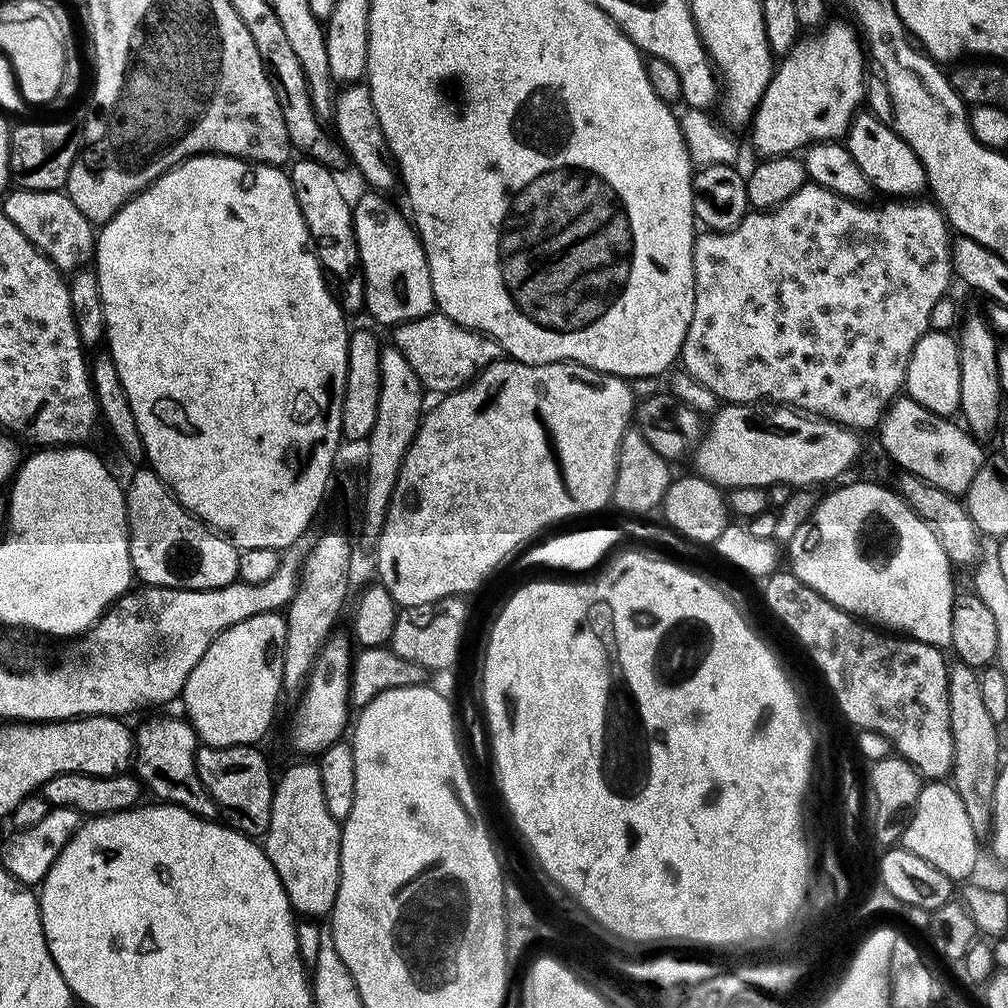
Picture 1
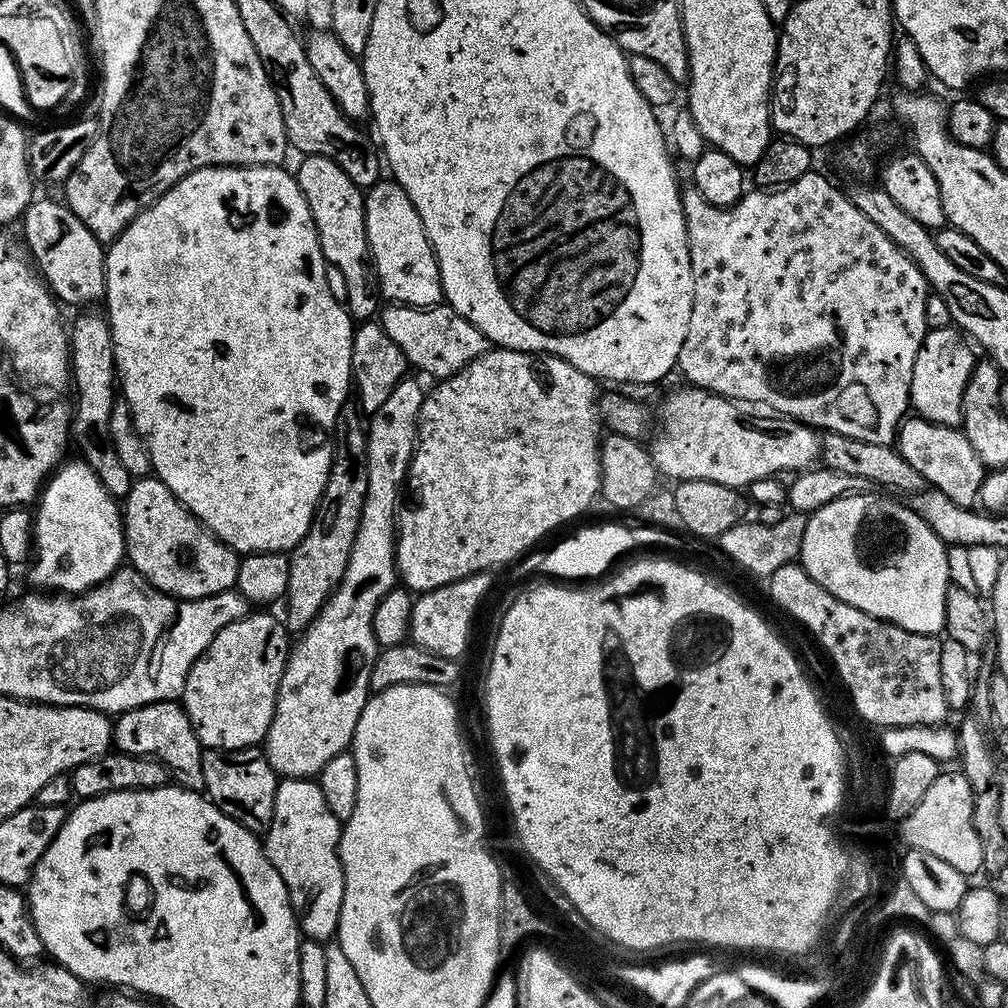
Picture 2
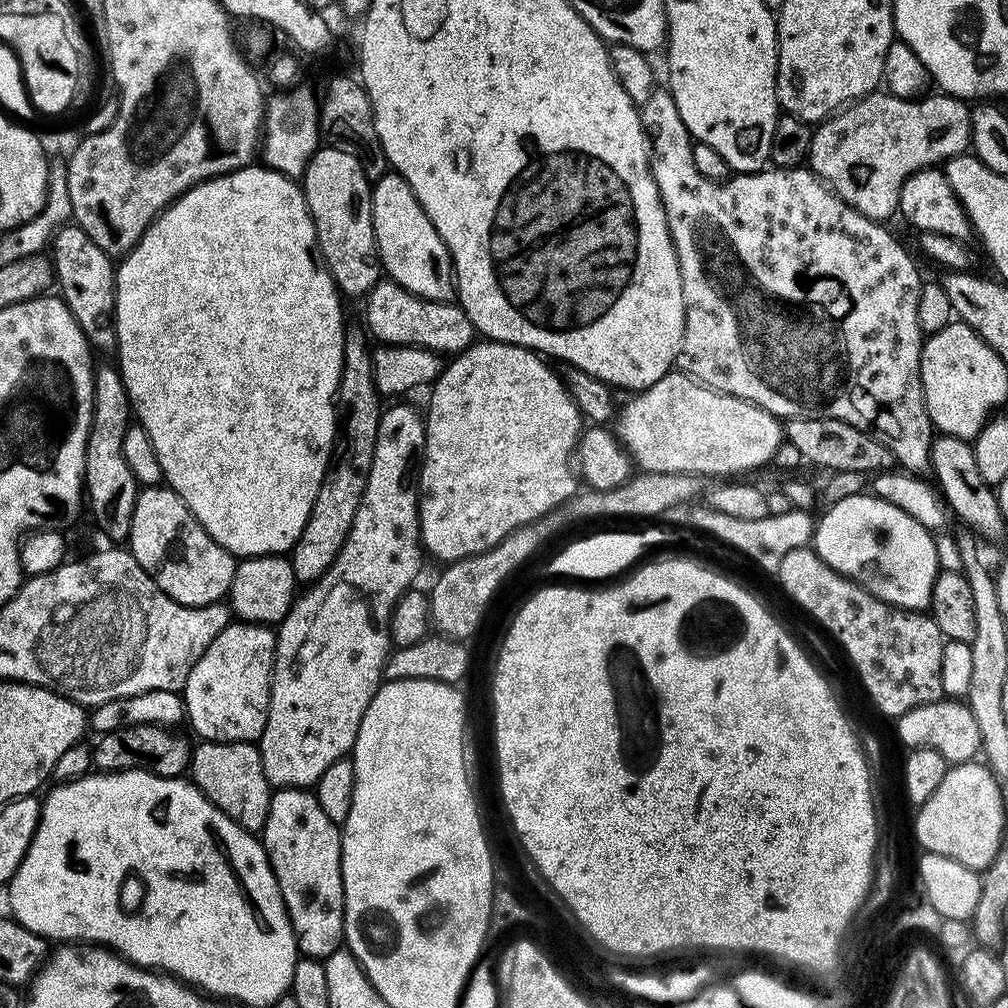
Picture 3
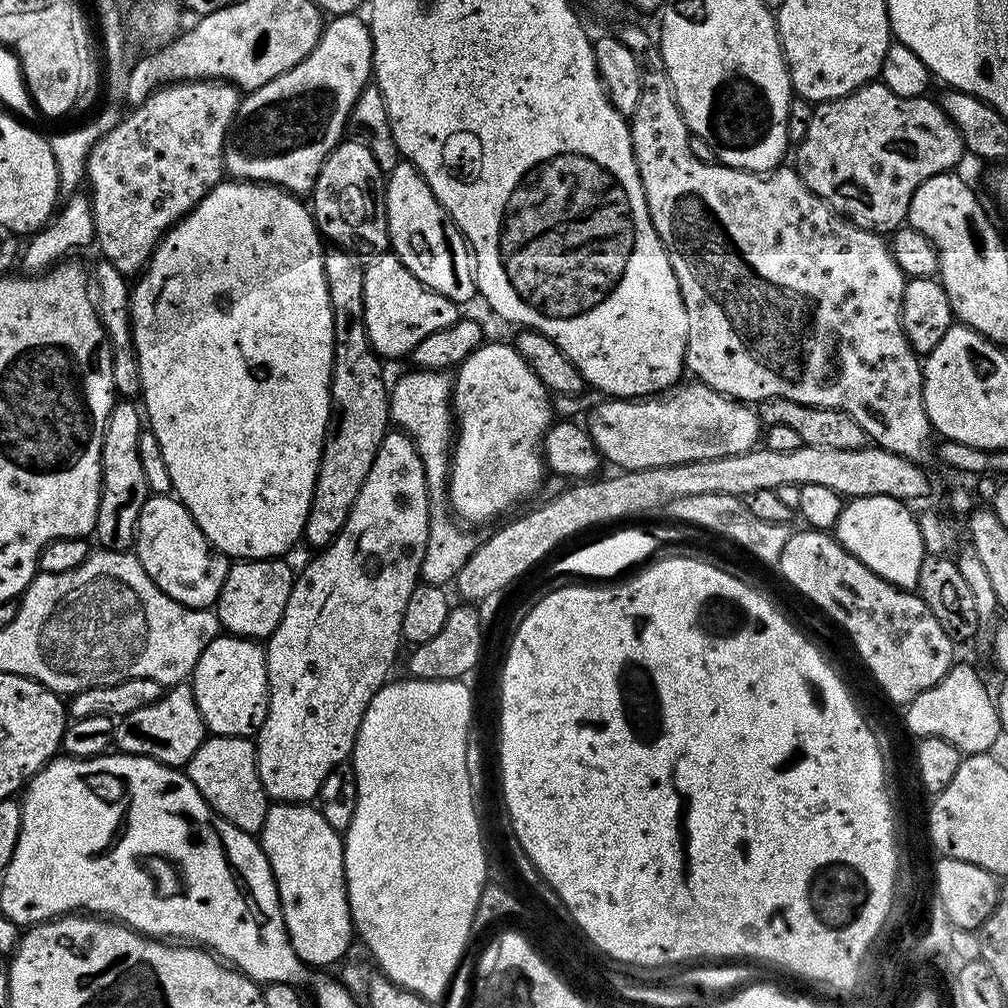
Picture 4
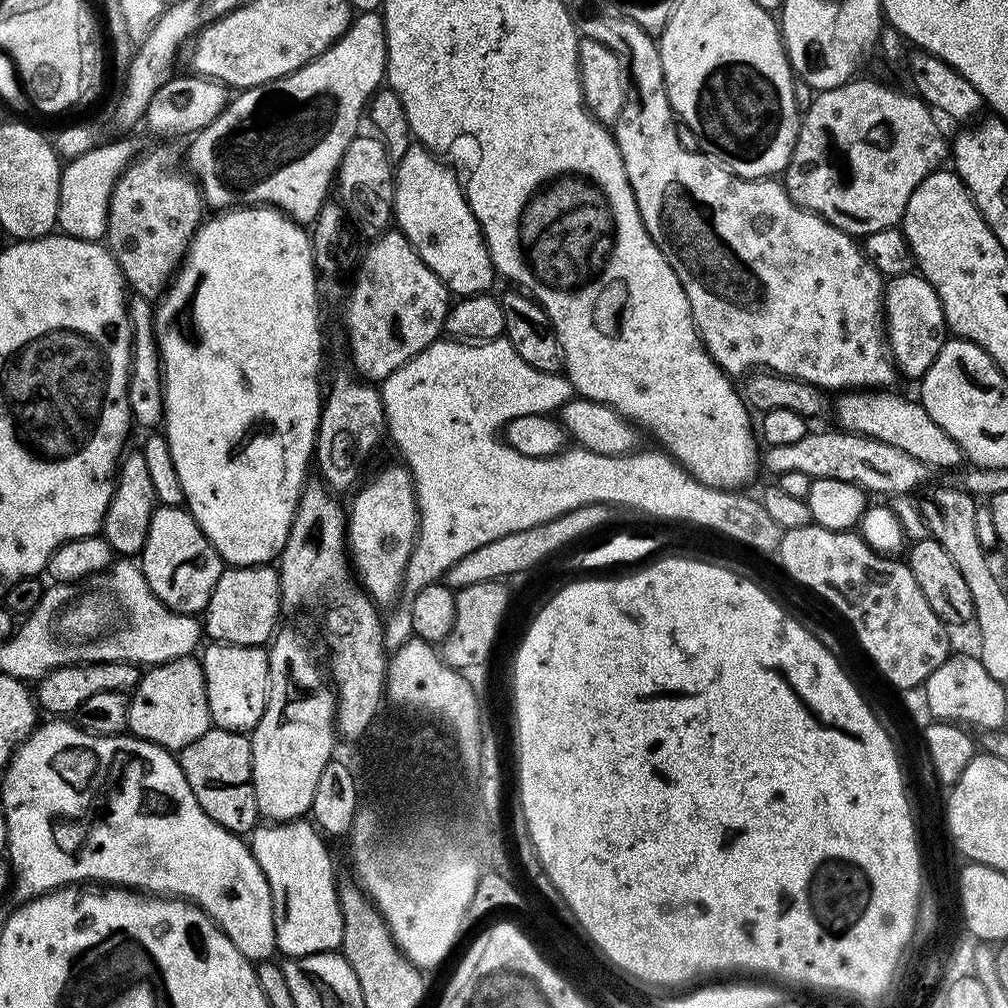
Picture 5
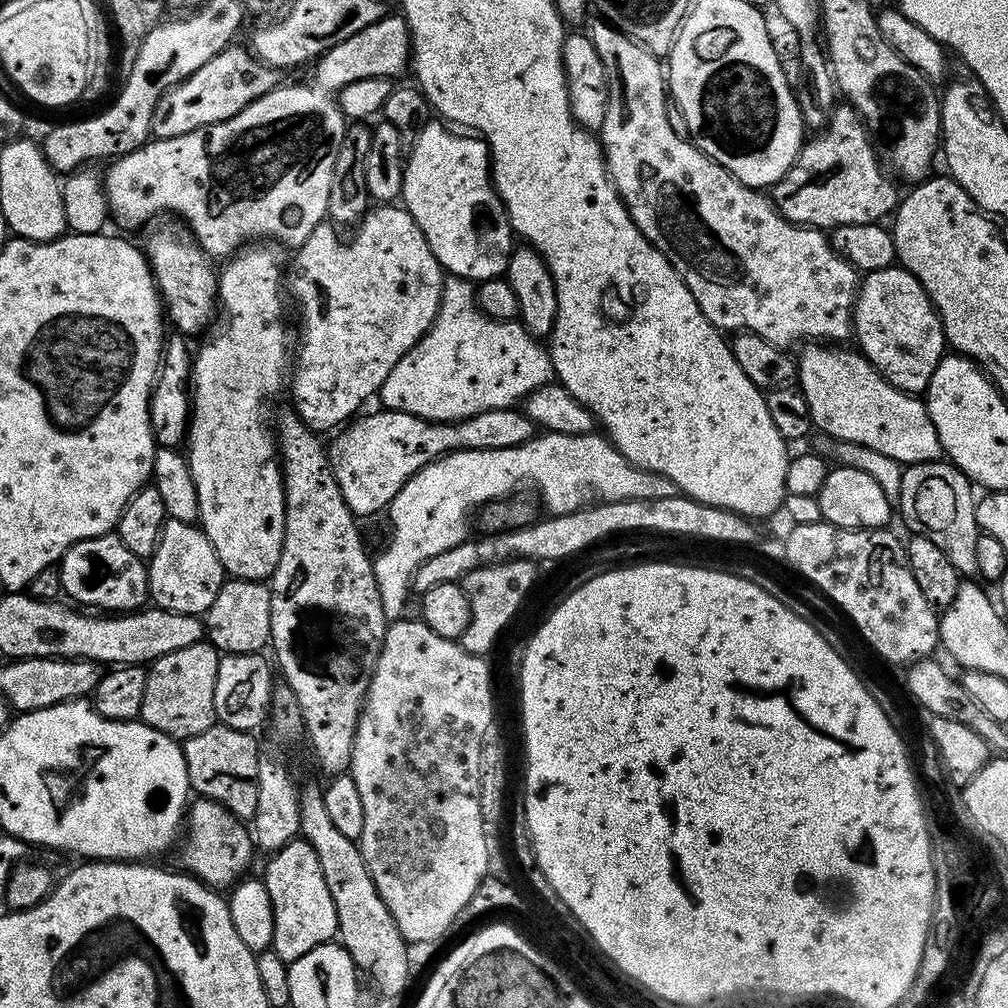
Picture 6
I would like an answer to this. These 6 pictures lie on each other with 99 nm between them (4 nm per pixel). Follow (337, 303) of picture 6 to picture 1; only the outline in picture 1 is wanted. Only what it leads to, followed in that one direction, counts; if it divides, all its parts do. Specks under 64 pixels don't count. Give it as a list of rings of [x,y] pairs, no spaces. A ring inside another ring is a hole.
[[[439,310],[432,311],[428,316],[397,324],[391,332],[391,343],[398,350],[402,350],[406,362],[410,362],[414,374],[418,374],[429,393],[457,392],[464,385],[471,384],[484,369],[502,356],[498,341],[492,340],[483,332],[462,327],[458,322],[446,318]]]

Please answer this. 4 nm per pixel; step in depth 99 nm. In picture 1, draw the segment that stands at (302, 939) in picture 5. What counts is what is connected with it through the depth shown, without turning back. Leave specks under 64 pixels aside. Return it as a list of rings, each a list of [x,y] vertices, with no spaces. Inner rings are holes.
[[[308,758],[301,761],[290,765],[284,777],[275,781],[270,826],[262,847],[293,909],[304,918],[321,918],[331,913],[340,885],[341,825],[326,810],[319,763]]]

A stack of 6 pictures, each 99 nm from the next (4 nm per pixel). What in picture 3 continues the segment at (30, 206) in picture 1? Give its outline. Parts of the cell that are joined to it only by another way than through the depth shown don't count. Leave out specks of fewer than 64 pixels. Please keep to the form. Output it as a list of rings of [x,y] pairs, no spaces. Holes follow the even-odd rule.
[[[69,222],[57,229],[55,235],[52,236],[50,259],[58,288],[60,284],[58,295],[70,310],[70,314],[74,314],[89,345],[97,353],[115,353],[116,268],[113,257],[98,250],[98,246],[94,246],[94,242],[90,242],[90,234],[86,234],[86,230],[82,230],[74,222]]]

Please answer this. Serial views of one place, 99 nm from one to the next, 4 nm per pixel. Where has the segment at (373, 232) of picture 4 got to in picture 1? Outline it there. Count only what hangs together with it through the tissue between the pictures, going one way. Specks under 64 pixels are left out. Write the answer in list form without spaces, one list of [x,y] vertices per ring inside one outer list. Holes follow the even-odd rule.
[[[311,158],[300,159],[304,160],[297,159],[291,165],[288,181],[292,184],[294,198],[298,198],[298,206],[308,227],[316,257],[320,259],[320,266],[329,277],[337,276],[340,279],[340,284],[344,287],[342,307],[345,313],[361,311],[364,308],[364,273],[359,269],[360,255],[352,221],[353,205],[344,197],[344,192],[336,181],[337,173],[333,169]]]

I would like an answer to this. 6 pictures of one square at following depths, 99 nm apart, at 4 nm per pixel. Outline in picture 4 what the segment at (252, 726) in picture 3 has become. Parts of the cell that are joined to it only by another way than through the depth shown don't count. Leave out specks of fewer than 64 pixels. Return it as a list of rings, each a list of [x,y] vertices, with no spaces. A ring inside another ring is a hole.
[[[221,634],[205,644],[190,677],[192,693],[204,719],[204,727],[213,736],[255,737],[268,713],[268,657],[255,640]]]

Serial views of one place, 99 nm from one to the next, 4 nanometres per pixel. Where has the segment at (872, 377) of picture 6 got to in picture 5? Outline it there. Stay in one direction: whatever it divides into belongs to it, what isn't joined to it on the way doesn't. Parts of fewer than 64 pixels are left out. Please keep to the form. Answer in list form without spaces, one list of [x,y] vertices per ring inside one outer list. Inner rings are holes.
[[[848,390],[834,402],[836,420],[845,432],[854,432],[858,436],[869,436],[878,442],[886,442],[890,446],[898,446],[910,458],[918,458],[918,462],[928,465],[929,469],[956,468],[965,463],[964,451],[926,414],[923,404],[915,399],[907,400],[904,396],[895,396],[892,390]]]

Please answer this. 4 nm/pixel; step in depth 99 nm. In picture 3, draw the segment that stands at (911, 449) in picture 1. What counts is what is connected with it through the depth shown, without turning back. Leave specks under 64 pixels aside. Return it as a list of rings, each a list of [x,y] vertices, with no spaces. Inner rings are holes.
[[[937,435],[932,442],[930,453],[930,472],[936,475],[935,483],[946,501],[947,507],[957,512],[977,537],[1000,540],[1004,536],[1006,522],[998,506],[993,485],[987,484],[978,472],[973,445],[956,436]]]

